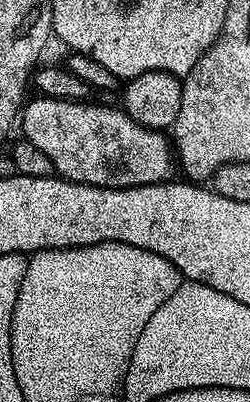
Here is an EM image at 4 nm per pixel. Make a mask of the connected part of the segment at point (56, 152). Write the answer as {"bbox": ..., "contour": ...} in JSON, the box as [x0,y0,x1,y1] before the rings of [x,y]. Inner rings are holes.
{"bbox":[19,96,175,191],"contour":[[[34,96],[34,101],[26,100],[23,108],[19,113],[19,129],[23,132],[24,140],[35,143],[35,147],[39,147],[39,151],[43,151],[43,155],[47,155],[47,159],[51,159],[54,174],[60,175],[66,181],[74,181],[80,185],[98,185],[100,189],[106,191],[124,191],[131,187],[139,187],[140,185],[157,185],[160,181],[170,180],[172,169],[175,169],[175,153],[171,148],[171,141],[164,132],[148,129],[139,123],[135,123],[135,119],[131,119],[124,108],[117,107],[112,109],[109,105],[89,105],[85,101],[60,101],[59,99],[51,99],[50,97]]]}

